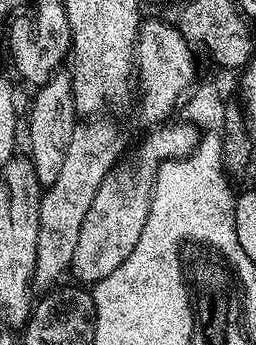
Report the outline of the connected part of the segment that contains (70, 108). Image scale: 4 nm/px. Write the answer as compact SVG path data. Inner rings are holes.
M59 69L46 83L36 88L37 96L29 107L29 148L33 168L42 188L55 185L55 177L67 158L67 145L71 145L71 133L75 133L79 116L73 96L73 77L68 70Z

